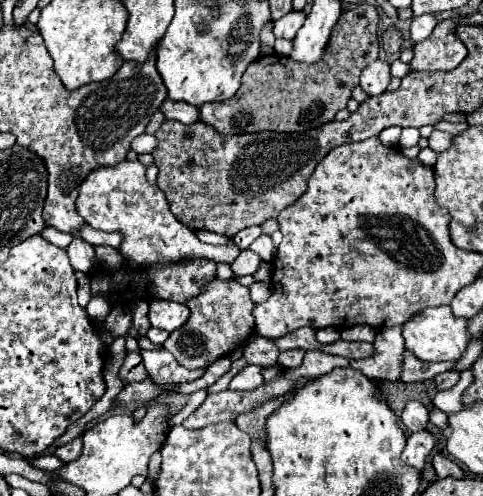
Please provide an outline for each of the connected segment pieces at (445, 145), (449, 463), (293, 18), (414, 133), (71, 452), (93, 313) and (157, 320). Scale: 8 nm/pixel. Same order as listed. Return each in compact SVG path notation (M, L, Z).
M433 130L433 134L429 136L429 146L431 146L435 152L445 152L445 150L449 150L449 148L453 146L453 140L455 140L453 134Z
M441 454L433 456L433 468L435 468L435 472L437 472L439 478L447 478L447 476L451 476L451 478L463 478L465 476L459 464L455 464L453 460L449 460L449 458L441 456Z
M289 12L289 14L285 14L283 18L279 18L279 20L275 20L273 24L275 24L275 36L277 38L287 38L287 40L293 40L295 38L295 34L297 34L297 30L303 26L303 22L305 22L305 18L307 18L307 14L305 12Z
M405 128L403 132L401 132L401 140L399 140L399 144L401 146L417 146L417 142L419 142L419 130L415 130L415 128Z
M75 438L73 442L59 446L59 448L55 450L55 456L57 456L59 460L63 460L63 462L71 462L71 460L75 460L75 456L79 456L81 448L83 448L81 438Z
M91 298L91 302L89 302L89 306L87 306L87 314L93 318L93 320L97 320L97 322L101 322L101 320L105 320L107 318L107 314L109 314L109 302L105 300L105 298Z
M153 300L149 304L149 320L153 326L159 326L167 332L173 332L181 328L189 318L189 308L179 302L169 300Z

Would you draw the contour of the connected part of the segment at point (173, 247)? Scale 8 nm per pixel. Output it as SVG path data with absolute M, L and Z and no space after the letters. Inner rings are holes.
M123 160L113 166L103 166L87 174L87 178L79 186L79 196L75 202L79 216L103 232L119 232L123 236L119 244L119 252L125 260L135 260L137 264L149 262L171 262L179 260L187 254L211 258L217 264L233 264L239 256L239 248L235 244L229 246L213 246L203 244L195 238L193 230L185 224L179 224L169 210L165 194L145 178L145 166L135 160Z

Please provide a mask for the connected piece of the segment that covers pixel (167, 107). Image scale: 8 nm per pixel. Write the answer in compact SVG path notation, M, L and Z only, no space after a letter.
M165 100L159 108L167 120L177 120L181 124L193 124L199 120L199 110L191 108L191 104L183 104L183 102L173 102L173 100Z

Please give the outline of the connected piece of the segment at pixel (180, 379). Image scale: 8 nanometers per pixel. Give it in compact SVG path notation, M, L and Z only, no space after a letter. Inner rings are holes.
M165 348L143 350L141 356L143 356L143 362L147 364L147 372L149 372L153 384L157 384L157 386L175 386L175 384L193 382L199 376L203 376L203 372L207 370L207 368L187 370L187 368L179 366L177 360L171 356L171 352L167 352Z

